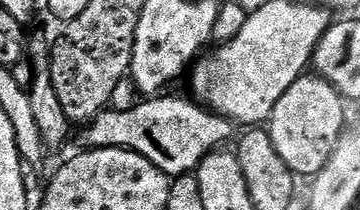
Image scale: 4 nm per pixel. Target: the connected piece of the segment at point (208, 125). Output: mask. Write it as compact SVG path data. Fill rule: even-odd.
M167 96L143 99L132 109L104 109L82 130L84 146L87 149L132 149L172 179L194 174L212 151L228 144L232 122L190 96Z

